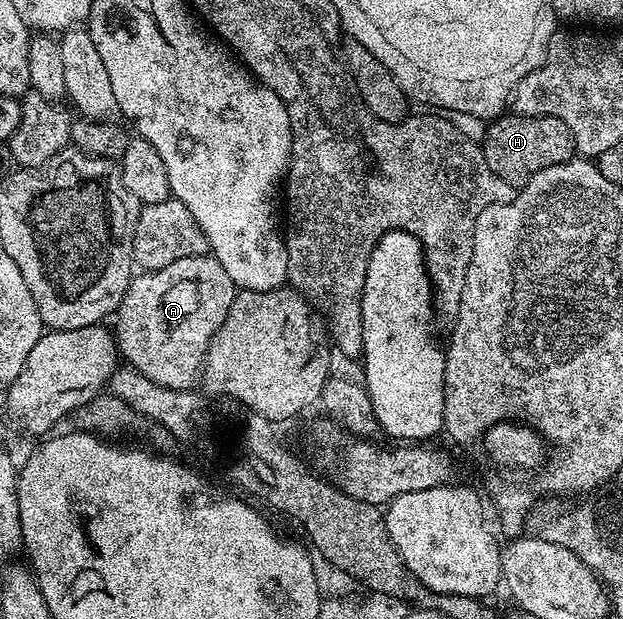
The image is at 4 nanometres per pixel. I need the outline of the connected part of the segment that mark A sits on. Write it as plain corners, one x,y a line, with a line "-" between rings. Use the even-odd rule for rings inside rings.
202,254
174,260
174,264
166,264
161,270
137,273
114,315
114,337
123,361
125,358
136,374
148,377
154,384
170,389
193,389
201,377
210,340
214,332
218,332
222,320
226,320
237,292
226,268
222,268
216,258

